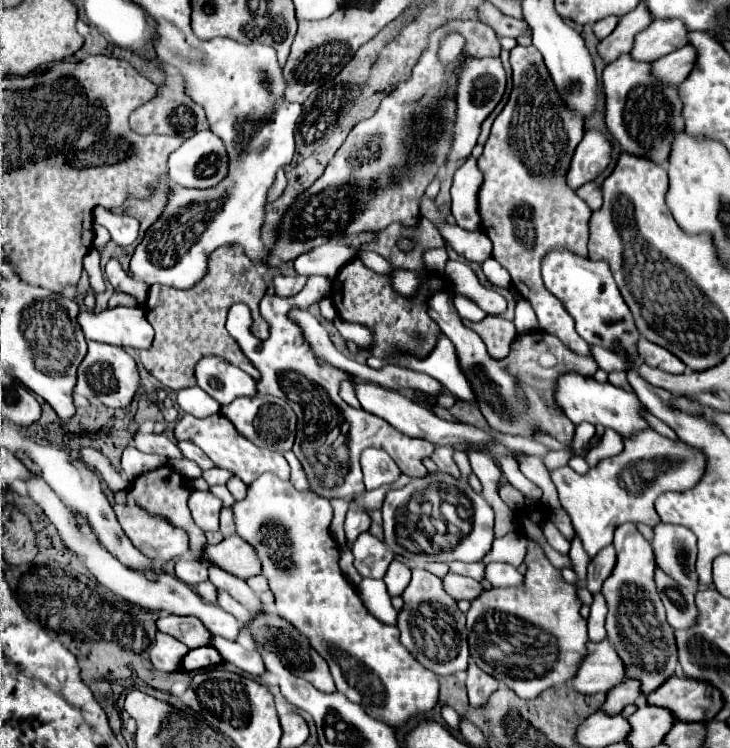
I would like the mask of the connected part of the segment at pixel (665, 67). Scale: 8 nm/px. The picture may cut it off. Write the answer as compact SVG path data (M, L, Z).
M685 45L683 49L677 49L659 61L653 63L653 75L669 85L679 85L689 77L693 65L697 63L697 49L693 45Z

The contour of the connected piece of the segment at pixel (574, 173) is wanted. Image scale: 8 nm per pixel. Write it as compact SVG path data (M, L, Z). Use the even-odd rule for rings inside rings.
M585 131L569 167L569 187L579 189L583 183L599 177L611 161L611 149L611 141L601 131Z

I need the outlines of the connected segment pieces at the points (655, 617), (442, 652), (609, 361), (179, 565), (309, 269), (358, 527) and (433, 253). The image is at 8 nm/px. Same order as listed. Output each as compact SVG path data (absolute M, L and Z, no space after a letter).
M625 523L615 529L617 565L613 575L603 583L601 593L607 599L607 637L615 645L619 657L627 667L627 677L641 681L641 691L647 695L661 687L671 675L677 673L677 645L673 627L667 625L663 603L653 583L655 557L653 547L637 531L635 523Z
M423 567L413 569L413 579L403 591L403 609L399 611L399 631L405 649L427 669L437 675L453 675L465 671L469 665L465 613L457 607L455 599L445 593L441 577L429 573Z
M591 347L591 351L593 351L593 355L595 355L597 365L599 365L605 373L625 371L625 361L621 361L621 357L613 357L613 353L605 351L603 347Z
M183 555L175 563L175 575L181 577L181 581L185 581L187 585L195 587L199 581L207 579L207 567L203 563L199 563L195 557Z
M325 243L296 259L296 273L305 276L335 277L339 273L339 269L343 265L347 265L353 257L355 257L355 253L347 245Z
M349 509L347 511L347 519L345 519L345 533L347 533L347 541L353 543L357 539L359 533L369 531L371 519L365 511L357 511L357 509Z
M443 247L441 249L431 249L431 251L427 251L423 255L423 261L425 261L427 269L443 273L445 271L445 263L447 263L447 251Z

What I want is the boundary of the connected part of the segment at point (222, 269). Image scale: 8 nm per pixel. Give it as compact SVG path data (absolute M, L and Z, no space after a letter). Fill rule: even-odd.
M223 245L209 257L209 273L201 283L197 283L191 289L173 289L173 287L161 287L157 291L157 285L149 289L147 297L147 321L155 329L155 339L151 349L139 351L139 359L145 365L145 369L159 379L169 389L185 389L195 385L193 367L201 357L207 355L219 355L225 357L229 363L237 365L251 377L259 377L253 363L245 357L245 353L239 349L237 341L231 339L231 335L225 329L227 311L233 303L245 303L251 307L255 331L257 335L269 337L269 325L259 313L259 301L267 291L267 283L261 277L261 271L253 265L253 261L237 253L233 245Z

